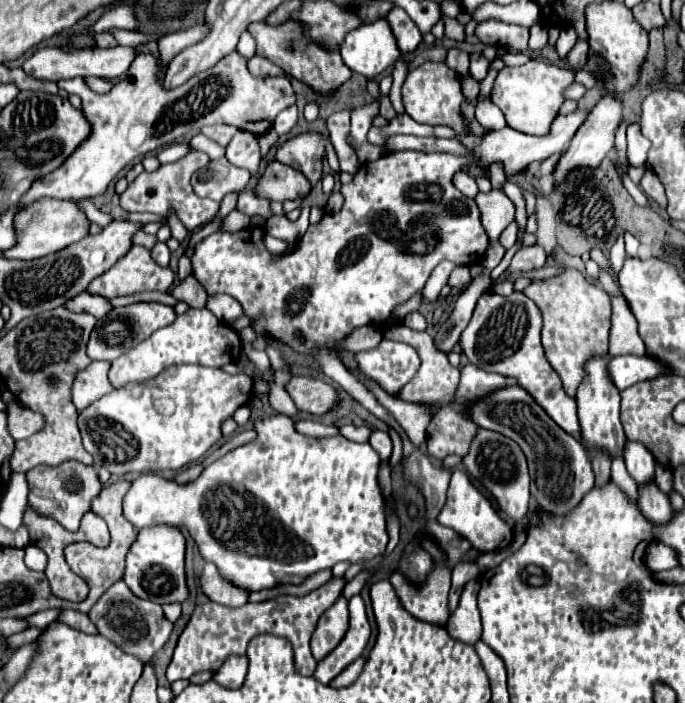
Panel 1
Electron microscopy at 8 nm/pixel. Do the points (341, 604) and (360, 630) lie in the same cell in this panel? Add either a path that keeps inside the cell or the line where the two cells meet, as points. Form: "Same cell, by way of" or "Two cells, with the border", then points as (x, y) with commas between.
Two cells, with the border (317, 662), (336, 649), (340, 641), (346, 636), (350, 622), (349, 600)

